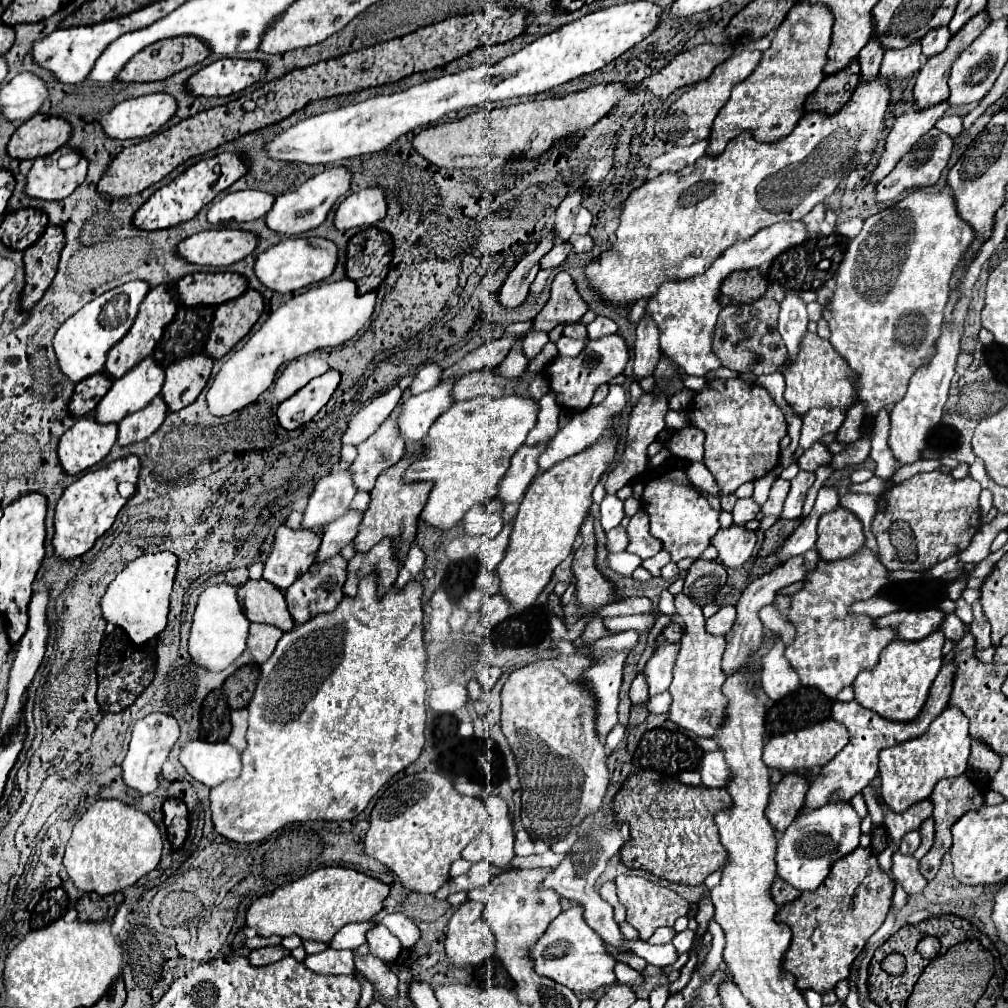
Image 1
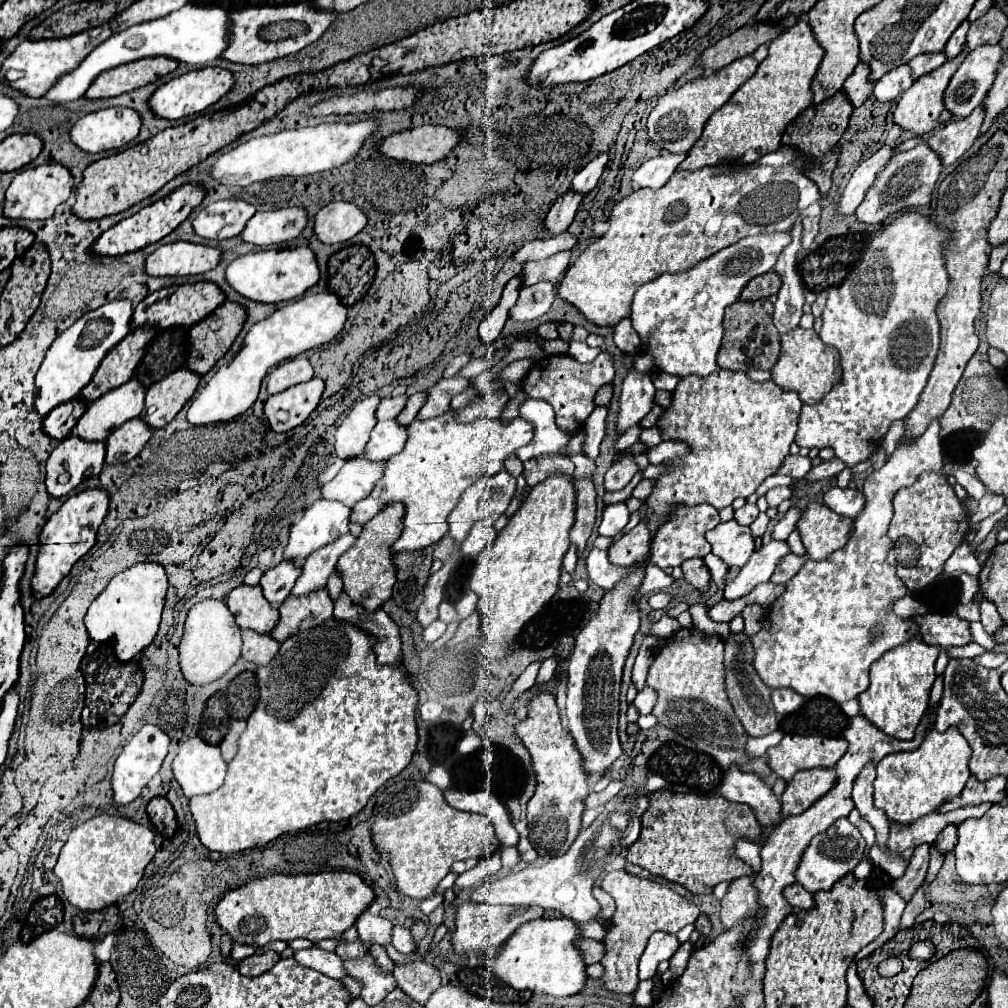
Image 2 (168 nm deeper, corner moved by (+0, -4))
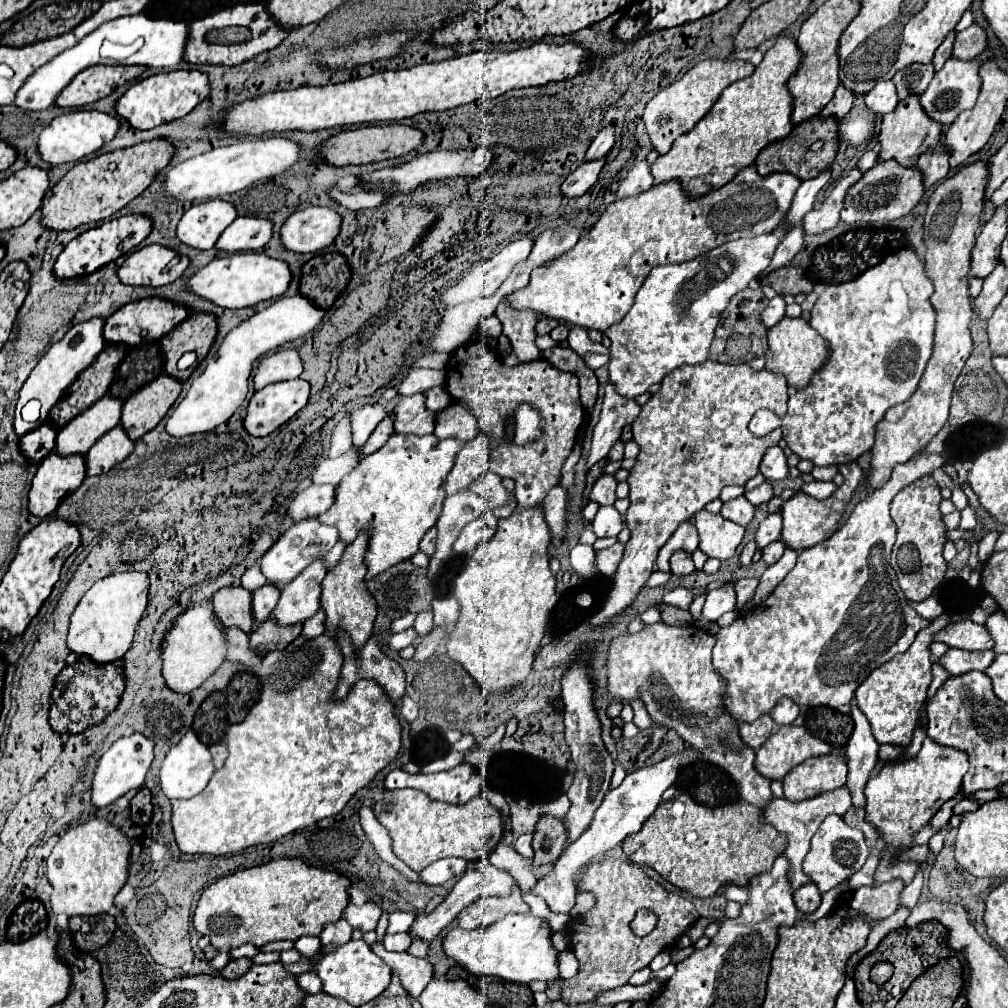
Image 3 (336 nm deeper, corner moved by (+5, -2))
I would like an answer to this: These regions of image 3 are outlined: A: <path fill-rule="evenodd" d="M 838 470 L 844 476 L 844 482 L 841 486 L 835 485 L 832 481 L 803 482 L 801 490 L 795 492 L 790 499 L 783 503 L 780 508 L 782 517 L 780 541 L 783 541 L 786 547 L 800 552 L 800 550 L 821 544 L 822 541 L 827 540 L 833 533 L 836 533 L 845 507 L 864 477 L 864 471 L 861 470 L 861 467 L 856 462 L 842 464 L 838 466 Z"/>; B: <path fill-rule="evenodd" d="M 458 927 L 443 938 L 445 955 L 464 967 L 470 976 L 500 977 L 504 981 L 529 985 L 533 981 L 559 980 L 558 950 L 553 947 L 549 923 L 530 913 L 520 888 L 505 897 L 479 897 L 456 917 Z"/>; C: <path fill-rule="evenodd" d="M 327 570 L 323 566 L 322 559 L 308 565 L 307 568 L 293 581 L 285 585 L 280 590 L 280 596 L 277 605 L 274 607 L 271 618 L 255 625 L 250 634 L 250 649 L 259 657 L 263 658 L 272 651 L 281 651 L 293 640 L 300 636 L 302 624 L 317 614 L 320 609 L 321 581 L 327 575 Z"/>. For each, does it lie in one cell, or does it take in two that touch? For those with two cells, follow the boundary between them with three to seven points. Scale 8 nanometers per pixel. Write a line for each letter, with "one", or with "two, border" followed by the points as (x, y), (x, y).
A: two, border (837, 485), (830, 495), (822, 499), (800, 491)
B: two, border (529, 912), (510, 913), (502, 919), (477, 928), (458, 927)
C: two, border (271, 617), (280, 626), (301, 624)

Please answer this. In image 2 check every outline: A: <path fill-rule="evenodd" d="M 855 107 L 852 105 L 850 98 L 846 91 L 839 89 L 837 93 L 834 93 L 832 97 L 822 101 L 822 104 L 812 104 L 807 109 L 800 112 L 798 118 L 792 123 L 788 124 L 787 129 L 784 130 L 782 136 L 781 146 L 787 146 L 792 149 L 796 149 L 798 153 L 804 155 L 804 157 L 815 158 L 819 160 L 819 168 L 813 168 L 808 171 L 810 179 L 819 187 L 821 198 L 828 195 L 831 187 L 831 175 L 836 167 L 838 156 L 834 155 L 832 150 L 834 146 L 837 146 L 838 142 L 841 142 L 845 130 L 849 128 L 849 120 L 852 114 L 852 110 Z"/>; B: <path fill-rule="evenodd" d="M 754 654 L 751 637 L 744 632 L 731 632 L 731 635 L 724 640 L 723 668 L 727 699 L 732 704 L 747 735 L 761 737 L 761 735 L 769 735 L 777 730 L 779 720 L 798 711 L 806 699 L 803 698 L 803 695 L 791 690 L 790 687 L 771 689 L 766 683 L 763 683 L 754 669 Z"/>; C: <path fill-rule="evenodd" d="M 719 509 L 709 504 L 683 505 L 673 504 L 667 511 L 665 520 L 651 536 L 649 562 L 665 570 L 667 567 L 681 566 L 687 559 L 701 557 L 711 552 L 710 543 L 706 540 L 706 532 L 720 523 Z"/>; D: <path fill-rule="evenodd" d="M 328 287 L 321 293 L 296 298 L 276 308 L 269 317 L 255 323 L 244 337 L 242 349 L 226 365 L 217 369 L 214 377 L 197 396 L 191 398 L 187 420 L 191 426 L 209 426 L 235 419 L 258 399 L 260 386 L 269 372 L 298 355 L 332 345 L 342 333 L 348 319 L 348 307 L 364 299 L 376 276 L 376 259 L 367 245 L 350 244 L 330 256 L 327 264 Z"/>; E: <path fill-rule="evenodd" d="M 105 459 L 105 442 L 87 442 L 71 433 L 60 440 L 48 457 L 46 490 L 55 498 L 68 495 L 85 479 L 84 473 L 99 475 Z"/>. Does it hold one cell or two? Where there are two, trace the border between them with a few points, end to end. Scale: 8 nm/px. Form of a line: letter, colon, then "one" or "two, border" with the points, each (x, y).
A: one
B: two, border (771, 689), (770, 700), (779, 719)
C: one
D: two, border (327, 290), (329, 289), (348, 306)
E: one

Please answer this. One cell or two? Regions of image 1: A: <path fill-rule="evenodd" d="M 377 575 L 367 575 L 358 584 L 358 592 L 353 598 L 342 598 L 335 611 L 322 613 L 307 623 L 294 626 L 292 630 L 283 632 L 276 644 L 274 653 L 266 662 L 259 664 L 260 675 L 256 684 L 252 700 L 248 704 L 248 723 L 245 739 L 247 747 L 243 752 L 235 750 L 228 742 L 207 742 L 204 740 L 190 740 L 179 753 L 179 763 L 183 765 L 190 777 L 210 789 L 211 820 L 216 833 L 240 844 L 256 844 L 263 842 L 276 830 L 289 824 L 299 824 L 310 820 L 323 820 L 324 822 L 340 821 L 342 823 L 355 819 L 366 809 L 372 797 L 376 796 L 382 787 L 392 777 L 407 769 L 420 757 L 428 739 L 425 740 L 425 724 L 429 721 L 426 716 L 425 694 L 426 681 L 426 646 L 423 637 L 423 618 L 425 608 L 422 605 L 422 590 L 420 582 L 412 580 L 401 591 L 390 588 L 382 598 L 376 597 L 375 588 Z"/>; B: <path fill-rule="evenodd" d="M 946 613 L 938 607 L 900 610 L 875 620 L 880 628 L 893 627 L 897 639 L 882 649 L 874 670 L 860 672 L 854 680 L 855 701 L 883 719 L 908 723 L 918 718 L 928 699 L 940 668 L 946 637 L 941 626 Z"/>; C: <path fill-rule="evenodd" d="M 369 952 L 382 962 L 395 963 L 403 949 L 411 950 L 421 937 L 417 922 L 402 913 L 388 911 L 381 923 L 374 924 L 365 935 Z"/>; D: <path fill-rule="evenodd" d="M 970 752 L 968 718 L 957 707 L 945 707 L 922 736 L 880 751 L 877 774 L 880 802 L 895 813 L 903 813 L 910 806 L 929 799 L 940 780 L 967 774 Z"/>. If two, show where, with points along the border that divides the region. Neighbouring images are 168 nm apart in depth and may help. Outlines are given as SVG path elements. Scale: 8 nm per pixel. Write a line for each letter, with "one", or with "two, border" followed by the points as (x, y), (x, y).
A: two, border (241, 752), (240, 772), (234, 778), (223, 780), (213, 787)
B: two, border (940, 630), (934, 630), (917, 641), (897, 638)
C: two, border (381, 921), (393, 934), (403, 948)
D: one

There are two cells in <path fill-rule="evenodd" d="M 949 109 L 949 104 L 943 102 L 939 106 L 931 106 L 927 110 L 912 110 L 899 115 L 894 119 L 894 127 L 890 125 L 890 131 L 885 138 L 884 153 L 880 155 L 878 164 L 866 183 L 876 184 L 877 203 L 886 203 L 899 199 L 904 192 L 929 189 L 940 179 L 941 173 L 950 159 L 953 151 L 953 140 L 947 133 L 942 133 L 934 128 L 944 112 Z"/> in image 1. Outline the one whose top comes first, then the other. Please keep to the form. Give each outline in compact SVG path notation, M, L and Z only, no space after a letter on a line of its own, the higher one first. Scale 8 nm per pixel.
M943 102L939 106L931 106L927 110L912 110L899 115L894 119L894 127L890 125L890 131L885 138L884 153L880 155L878 164L866 183L878 184L886 175L888 175L894 166L898 163L899 159L910 151L917 141L920 140L922 135L927 131L934 128L944 112L949 109L949 104Z
M933 128L927 131L925 135L920 137L920 140L914 144L910 151L906 152L899 159L898 163L882 181L876 184L876 201L877 203L886 203L887 201L894 201L899 199L899 195L904 192L918 190L920 188L929 189L935 185L940 179L941 173L950 159L950 154L953 151L953 140L947 133L942 133L938 129Z

